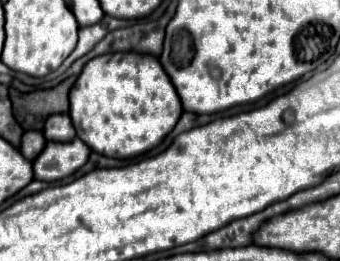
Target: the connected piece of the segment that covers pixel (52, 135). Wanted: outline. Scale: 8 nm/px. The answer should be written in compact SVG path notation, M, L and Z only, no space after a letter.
M68 113L50 115L44 125L46 141L72 141L76 137L76 129Z

